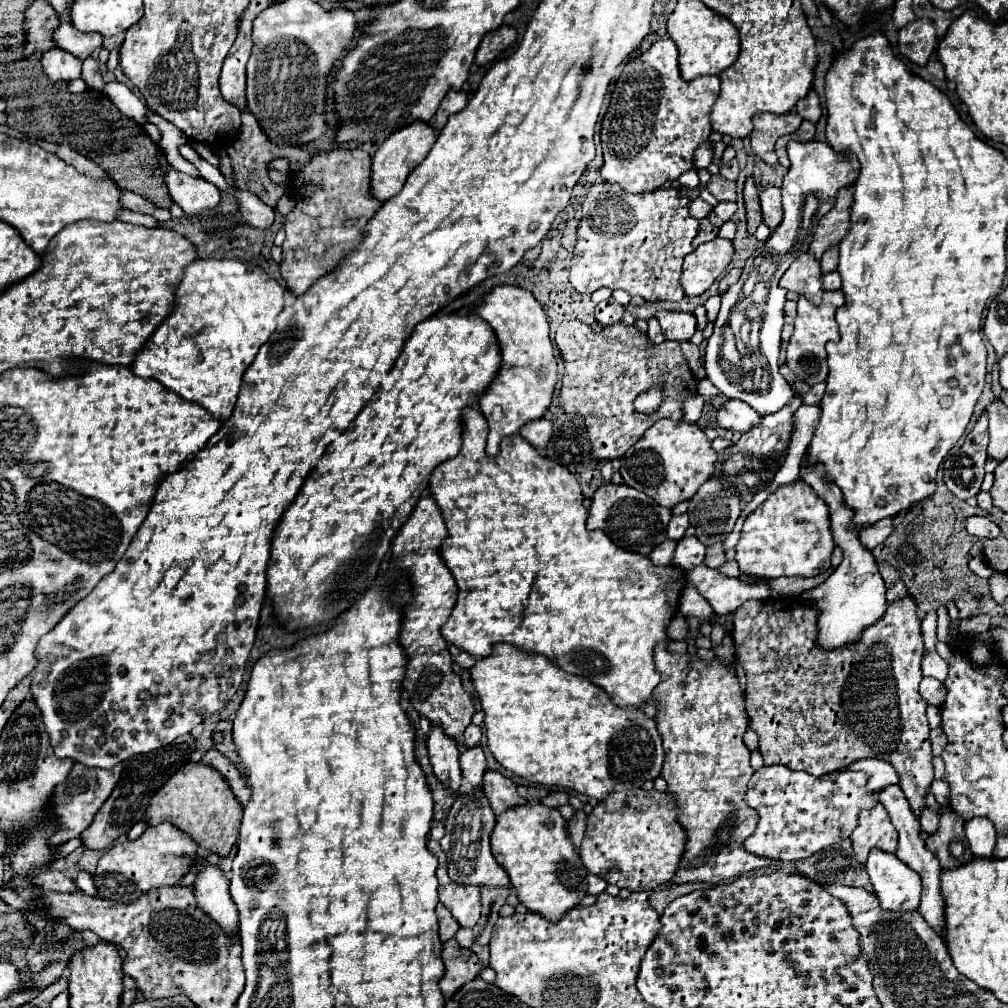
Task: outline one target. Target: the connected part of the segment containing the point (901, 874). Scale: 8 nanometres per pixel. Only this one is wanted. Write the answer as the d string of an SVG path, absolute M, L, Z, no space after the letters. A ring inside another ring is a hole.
M874 849L868 855L866 871L882 909L896 913L918 911L922 881L918 873L904 865L896 855Z

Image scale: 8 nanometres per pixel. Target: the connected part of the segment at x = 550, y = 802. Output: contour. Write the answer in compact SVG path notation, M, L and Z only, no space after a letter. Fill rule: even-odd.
M552 791L552 793L550 793L548 797L544 797L540 803L546 805L546 807L560 807L560 805L566 805L566 803L568 803L568 793L564 793L564 791Z

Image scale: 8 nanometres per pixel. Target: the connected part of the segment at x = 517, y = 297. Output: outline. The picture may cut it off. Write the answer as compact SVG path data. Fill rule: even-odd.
M496 285L480 299L480 307L474 313L480 319L486 319L486 323L492 327L502 355L500 371L478 399L478 409L486 417L490 429L486 453L494 457L498 455L502 437L516 435L522 425L540 419L550 407L556 385L556 357L548 337L546 313L528 289Z

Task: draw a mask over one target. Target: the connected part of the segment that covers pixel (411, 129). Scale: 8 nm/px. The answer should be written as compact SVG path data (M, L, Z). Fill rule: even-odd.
M416 121L414 125L408 125L404 129L400 129L398 133L392 133L376 151L374 159L372 159L372 181L370 181L370 191L372 197L378 199L380 203L388 201L390 197L394 197L398 191L402 191L402 185L406 183L408 173L412 173L416 169L416 165L420 165L428 151L432 149L436 141L436 131L432 129L432 125Z

